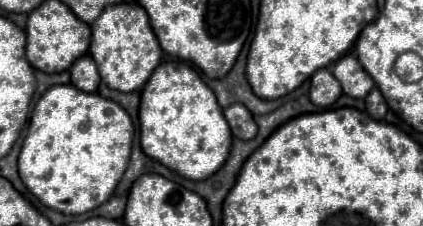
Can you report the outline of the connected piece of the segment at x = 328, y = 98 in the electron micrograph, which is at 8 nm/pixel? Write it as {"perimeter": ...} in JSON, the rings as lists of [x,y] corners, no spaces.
{"perimeter":[[[319,69],[311,77],[309,97],[317,107],[333,105],[339,99],[339,95],[341,95],[341,85],[339,85],[339,81],[333,77],[333,73],[329,69]]]}

